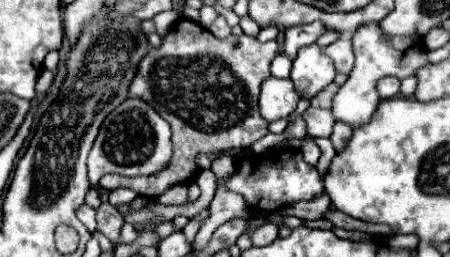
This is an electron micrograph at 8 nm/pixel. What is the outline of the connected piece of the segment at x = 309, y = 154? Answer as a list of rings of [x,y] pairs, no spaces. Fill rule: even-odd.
[[[306,136],[306,140],[304,140],[304,144],[302,144],[300,152],[304,154],[304,160],[306,160],[308,164],[312,164],[312,166],[316,166],[316,164],[318,164],[318,158],[320,158],[320,148],[314,144],[314,140],[312,140],[310,136]]]

